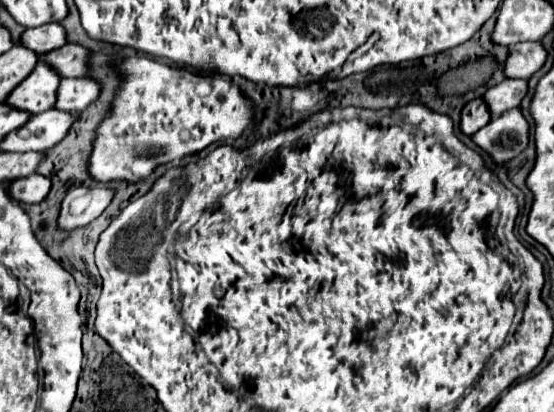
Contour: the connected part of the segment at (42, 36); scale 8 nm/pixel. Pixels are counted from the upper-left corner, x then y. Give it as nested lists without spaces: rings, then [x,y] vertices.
[[[60,23],[40,25],[40,29],[26,29],[22,33],[22,45],[38,55],[44,55],[66,45],[66,29]]]

